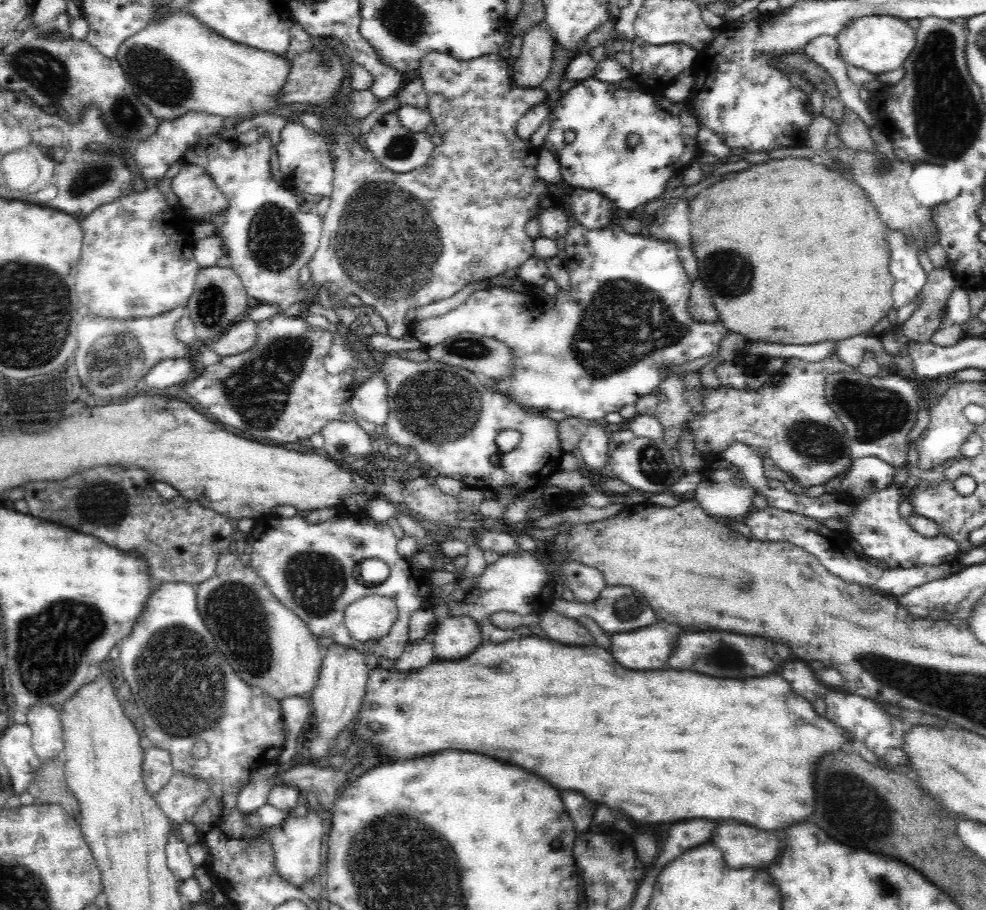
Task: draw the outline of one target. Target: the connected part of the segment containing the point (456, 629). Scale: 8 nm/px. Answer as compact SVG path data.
M449 616L439 624L434 636L434 657L456 660L483 642L481 628L472 616Z

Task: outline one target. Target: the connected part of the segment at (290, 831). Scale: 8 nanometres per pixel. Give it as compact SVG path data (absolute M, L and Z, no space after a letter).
M308 812L304 816L289 816L281 823L265 829L265 835L261 840L270 845L274 870L282 880L301 888L306 884L306 880L318 875L322 832L322 818L314 812Z

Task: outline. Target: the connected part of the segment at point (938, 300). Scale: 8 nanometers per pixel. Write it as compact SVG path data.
M938 267L927 273L926 285L920 292L922 306L904 319L899 331L919 343L928 342L932 333L940 328L941 308L949 294L957 287L953 271L946 267Z

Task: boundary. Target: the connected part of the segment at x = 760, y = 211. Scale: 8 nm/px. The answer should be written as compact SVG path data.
M794 157L782 160L768 160L762 164L754 164L742 172L726 174L720 182L702 190L688 205L688 222L690 223L690 238L692 252L698 264L699 280L714 296L719 314L719 320L728 331L743 334L748 341L761 341L778 344L816 344L822 340L842 340L854 335L866 334L892 308L893 276L888 270L889 250L885 239L886 225L866 196L866 191L854 180L828 169L812 159L797 159Z

